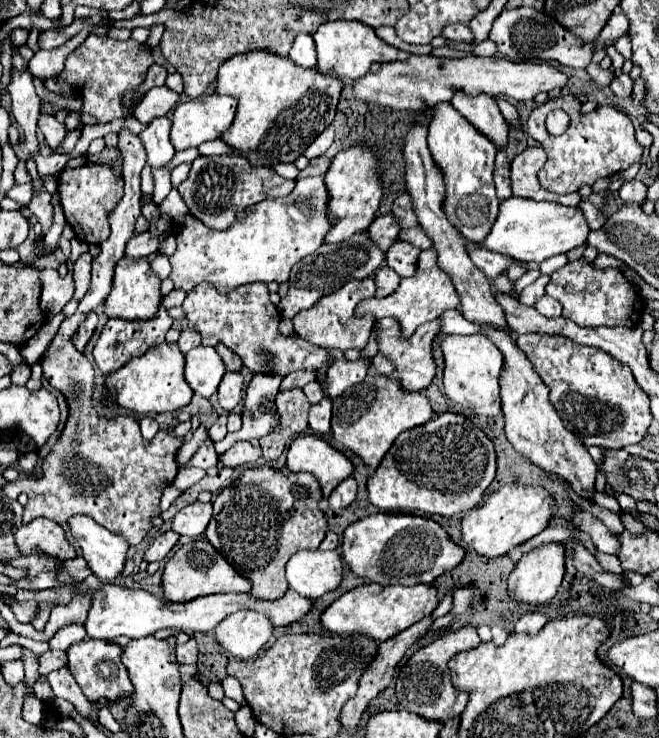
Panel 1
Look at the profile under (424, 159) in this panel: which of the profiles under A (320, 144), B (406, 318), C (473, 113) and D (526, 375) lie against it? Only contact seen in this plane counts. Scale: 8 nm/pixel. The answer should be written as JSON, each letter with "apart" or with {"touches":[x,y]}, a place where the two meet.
{"A":"apart","B":{"touches":[448,275]},"C":"apart","D":{"touches":[496,329]}}

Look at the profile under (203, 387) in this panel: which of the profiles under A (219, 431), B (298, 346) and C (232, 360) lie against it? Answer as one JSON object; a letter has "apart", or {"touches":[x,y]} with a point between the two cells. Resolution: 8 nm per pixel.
{"A":"apart","B":{"touches":[208,345]},"C":{"touches":[221,358]}}

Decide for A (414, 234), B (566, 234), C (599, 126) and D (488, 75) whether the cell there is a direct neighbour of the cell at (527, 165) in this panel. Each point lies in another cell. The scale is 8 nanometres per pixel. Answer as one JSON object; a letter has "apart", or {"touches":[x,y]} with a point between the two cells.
{"A":"apart","B":{"touches":[544,200]},"C":{"touches":[539,181]},"D":"apart"}

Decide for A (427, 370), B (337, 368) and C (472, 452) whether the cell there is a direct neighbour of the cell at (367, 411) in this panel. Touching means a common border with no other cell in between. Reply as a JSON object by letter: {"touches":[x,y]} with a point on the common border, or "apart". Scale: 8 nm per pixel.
{"A":{"touches":[403,387]},"B":{"touches":[350,386]},"C":{"touches":[397,437]}}

